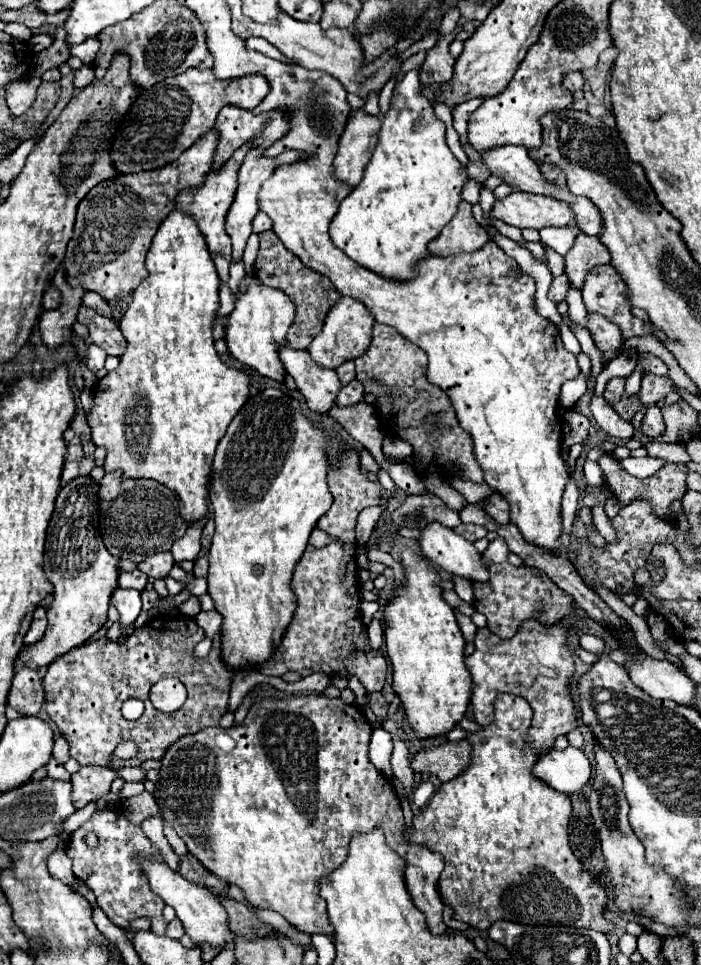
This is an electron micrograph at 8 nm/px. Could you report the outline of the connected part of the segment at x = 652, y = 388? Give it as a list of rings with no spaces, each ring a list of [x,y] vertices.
[[[646,372],[646,374],[642,376],[642,388],[640,388],[640,394],[638,394],[638,398],[640,398],[640,402],[642,402],[642,408],[640,408],[640,410],[634,414],[634,418],[632,418],[632,426],[636,428],[636,430],[634,430],[634,438],[640,440],[642,446],[648,444],[650,440],[640,434],[640,416],[646,414],[646,408],[648,408],[648,406],[660,404],[660,402],[666,398],[666,394],[678,392],[678,390],[680,390],[680,388],[678,388],[678,386],[672,382],[672,378],[668,378],[668,376],[658,376],[658,374],[652,374],[652,372]]]

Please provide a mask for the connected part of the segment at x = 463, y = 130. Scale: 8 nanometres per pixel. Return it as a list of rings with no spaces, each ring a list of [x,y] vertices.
[[[474,98],[474,100],[468,100],[468,102],[462,102],[458,106],[454,106],[452,110],[452,116],[454,116],[454,128],[460,136],[460,142],[462,142],[462,148],[466,152],[468,158],[480,158],[478,152],[468,144],[468,120],[470,120],[470,114],[484,102],[484,98]]]

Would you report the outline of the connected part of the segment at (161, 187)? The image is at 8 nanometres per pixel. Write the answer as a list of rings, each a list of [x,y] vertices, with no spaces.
[[[212,128],[172,164],[138,174],[118,174],[94,186],[78,206],[74,236],[68,242],[62,264],[68,282],[72,286],[94,290],[104,300],[130,294],[146,276],[146,252],[160,222],[174,210],[176,194],[182,188],[198,186],[204,180],[208,168],[212,168],[216,144],[218,132]]]

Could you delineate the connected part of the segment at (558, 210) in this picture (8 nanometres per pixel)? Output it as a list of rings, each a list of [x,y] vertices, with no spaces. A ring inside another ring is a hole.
[[[512,192],[502,202],[494,202],[492,216],[512,224],[516,228],[546,228],[546,226],[570,226],[574,224],[572,204],[538,194]]]

